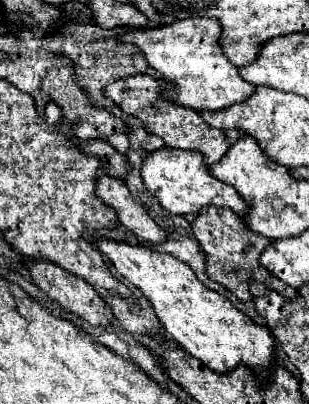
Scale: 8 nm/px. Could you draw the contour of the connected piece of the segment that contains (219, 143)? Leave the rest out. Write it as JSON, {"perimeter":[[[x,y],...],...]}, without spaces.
{"perimeter":[[[138,74],[138,76],[130,76],[130,78],[120,78],[112,84],[108,84],[104,94],[110,96],[114,100],[114,104],[118,104],[124,112],[138,116],[152,134],[156,134],[164,140],[166,146],[202,152],[208,166],[220,162],[220,158],[228,152],[228,148],[244,136],[244,132],[216,130],[206,124],[206,120],[200,116],[198,110],[184,108],[180,104],[172,104],[172,100],[164,100],[162,98],[164,88],[168,88],[168,84],[164,84],[164,80],[148,76],[148,74]]]}

